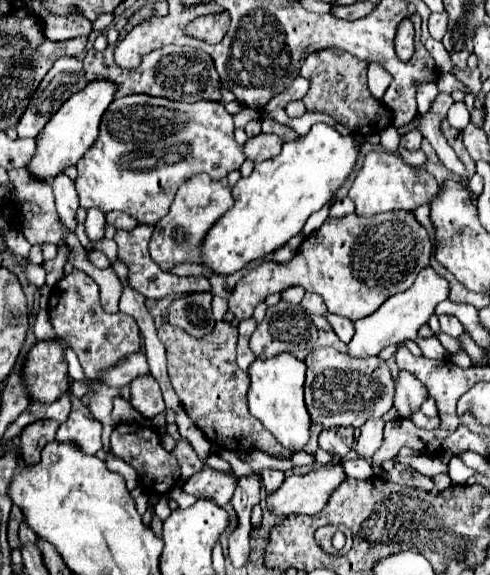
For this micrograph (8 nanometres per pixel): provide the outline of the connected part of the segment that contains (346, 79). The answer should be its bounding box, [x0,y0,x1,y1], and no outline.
[300,50,392,136]

